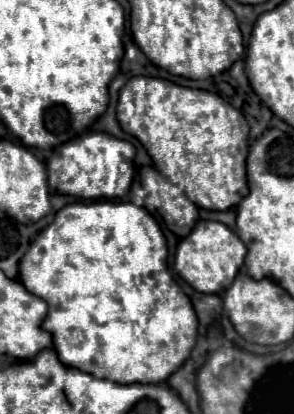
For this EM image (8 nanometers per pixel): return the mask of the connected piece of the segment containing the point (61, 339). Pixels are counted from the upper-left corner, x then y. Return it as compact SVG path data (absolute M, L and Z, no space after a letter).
M120 201L70 203L56 213L54 223L38 233L38 237L32 241L30 249L22 257L20 281L22 281L22 285L26 285L26 289L30 289L30 293L34 293L36 297L42 297L48 303L48 317L44 321L44 329L54 335L54 349L64 365L76 367L94 377L106 377L108 381L114 381L114 383L164 383L190 357L190 351L196 343L198 334L196 331L198 319L196 319L190 299L178 291L180 287L168 273L166 257L168 257L168 249L166 249L166 241L164 241L164 235L162 235L158 223L146 209L136 207L134 203L120 203Z

